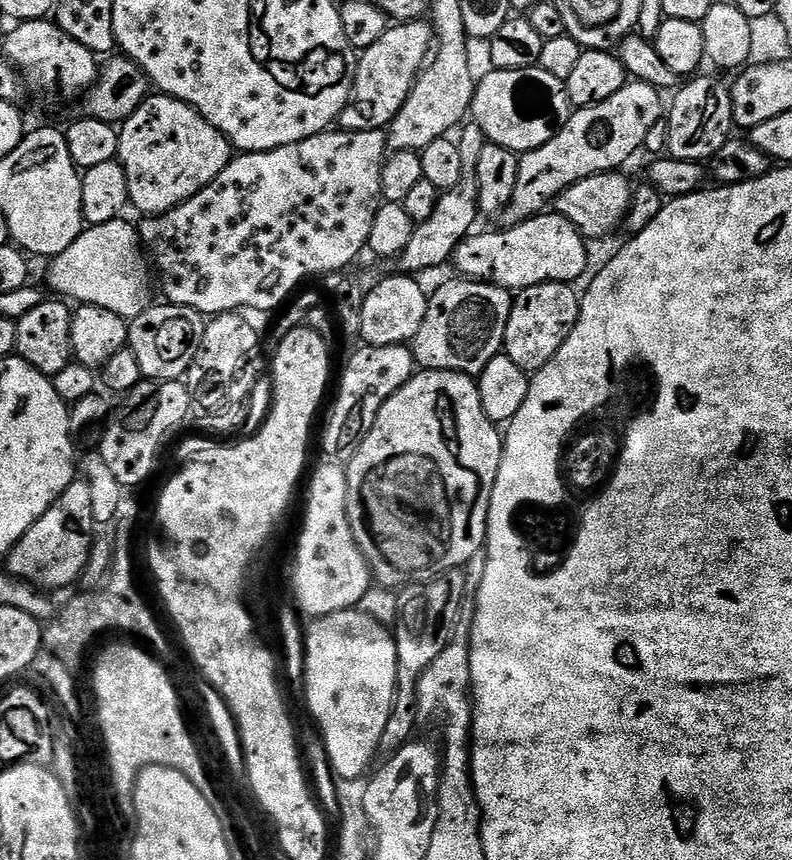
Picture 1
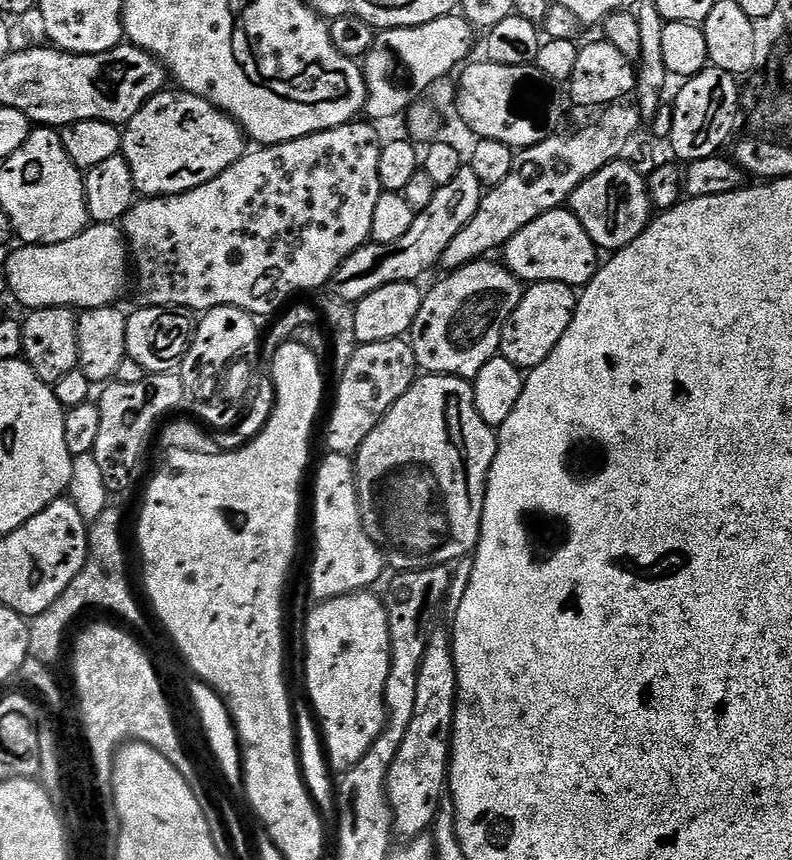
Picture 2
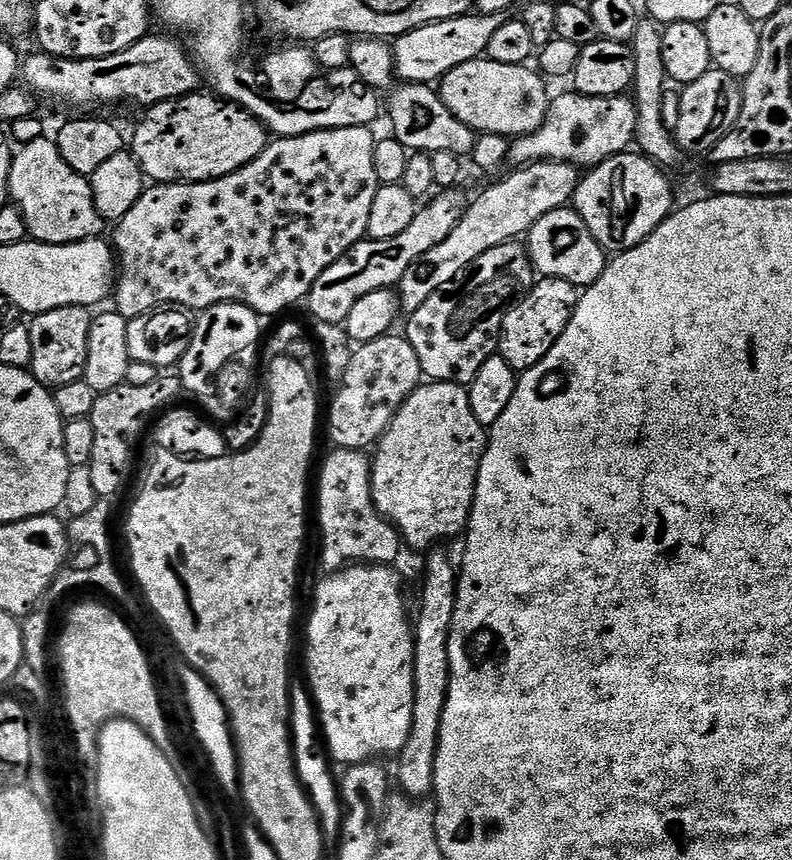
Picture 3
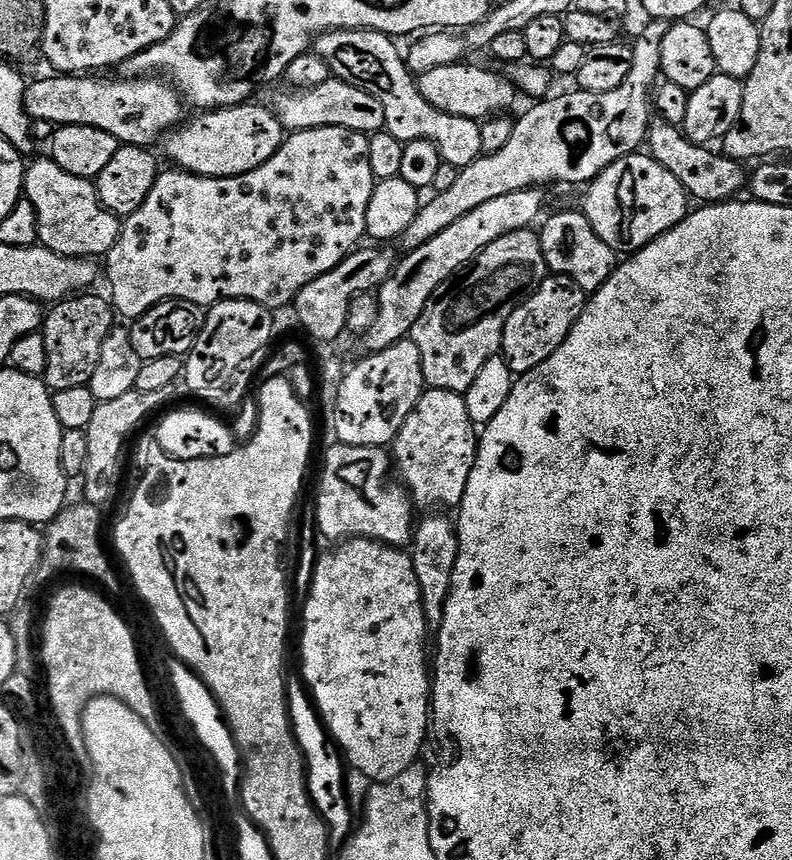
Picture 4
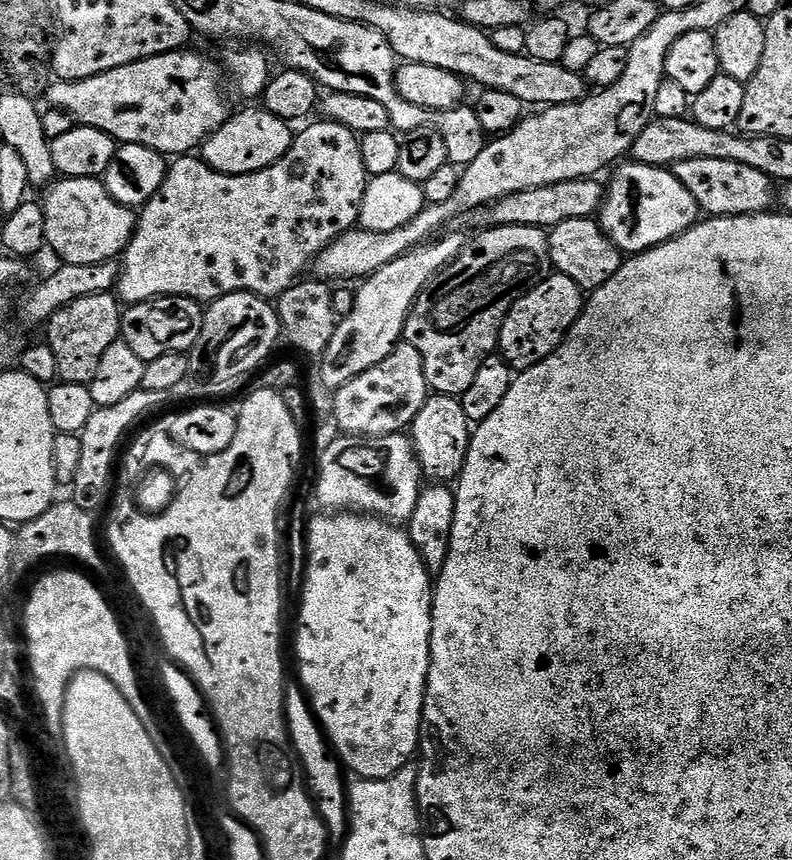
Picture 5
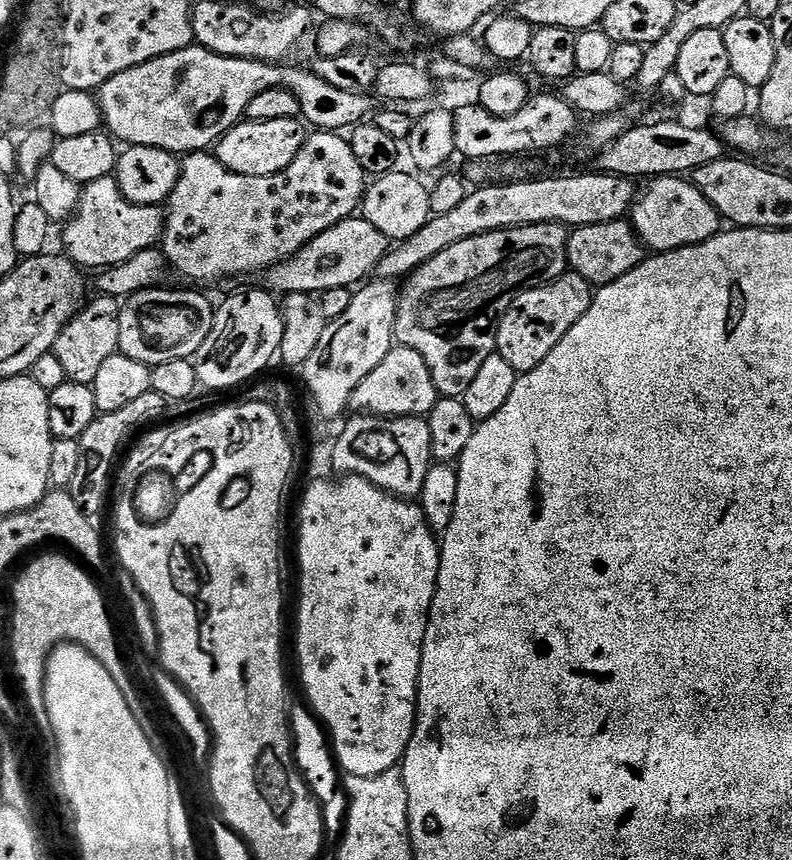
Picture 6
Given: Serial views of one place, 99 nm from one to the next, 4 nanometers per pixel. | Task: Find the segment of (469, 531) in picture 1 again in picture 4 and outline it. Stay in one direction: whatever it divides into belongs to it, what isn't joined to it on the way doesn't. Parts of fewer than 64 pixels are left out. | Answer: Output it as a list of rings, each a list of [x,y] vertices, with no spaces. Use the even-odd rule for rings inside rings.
[[[433,388],[425,391],[418,406],[414,406],[410,418],[406,418],[402,430],[390,446],[390,456],[394,461],[394,472],[399,483],[411,496],[413,505],[417,509],[448,510],[444,508],[455,509],[466,494],[466,482],[470,482],[470,470],[474,470],[477,447],[478,428],[470,422],[470,413],[466,411],[463,395],[459,392],[447,392]]]

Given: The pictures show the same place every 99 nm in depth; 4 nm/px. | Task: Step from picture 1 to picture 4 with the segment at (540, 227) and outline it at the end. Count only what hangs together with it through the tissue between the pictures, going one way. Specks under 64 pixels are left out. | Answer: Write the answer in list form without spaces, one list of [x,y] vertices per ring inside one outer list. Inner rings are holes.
[[[583,211],[556,212],[548,221],[546,220],[543,221],[544,229],[539,229],[538,235],[542,242],[542,254],[549,269],[557,276],[565,276],[578,282],[578,286],[582,286],[586,294],[597,292],[616,269],[618,253],[606,246],[606,242],[602,242],[598,234],[594,234],[594,226],[590,226]]]

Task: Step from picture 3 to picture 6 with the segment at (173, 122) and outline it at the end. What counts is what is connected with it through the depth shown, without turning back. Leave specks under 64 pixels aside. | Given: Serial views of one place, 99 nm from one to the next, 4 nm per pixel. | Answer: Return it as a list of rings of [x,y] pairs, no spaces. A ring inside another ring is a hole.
[[[274,118],[274,122],[243,119],[214,146],[214,154],[234,174],[265,176],[278,174],[298,158],[306,139],[305,125],[299,119]]]

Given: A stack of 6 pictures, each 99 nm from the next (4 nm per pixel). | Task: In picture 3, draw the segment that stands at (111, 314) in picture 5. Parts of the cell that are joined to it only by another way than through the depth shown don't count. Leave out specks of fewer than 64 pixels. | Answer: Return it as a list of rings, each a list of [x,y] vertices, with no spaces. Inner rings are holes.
[[[62,306],[54,310],[35,313],[30,320],[30,342],[34,345],[32,377],[42,387],[55,390],[69,382],[84,379],[86,358],[90,355],[90,328],[94,319],[93,309],[82,306]]]

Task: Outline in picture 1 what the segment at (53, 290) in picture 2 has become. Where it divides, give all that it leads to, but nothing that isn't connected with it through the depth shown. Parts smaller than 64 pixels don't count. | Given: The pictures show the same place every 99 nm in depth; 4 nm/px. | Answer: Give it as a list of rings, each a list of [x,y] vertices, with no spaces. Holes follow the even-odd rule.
[[[124,218],[85,227],[81,236],[66,246],[62,254],[51,257],[49,264],[52,265],[48,268],[47,287],[52,287],[57,297],[76,300],[77,305],[102,306],[131,322],[153,303],[154,276],[140,243],[137,225],[127,224]]]

